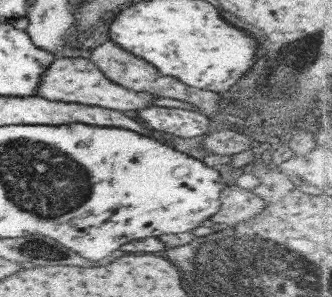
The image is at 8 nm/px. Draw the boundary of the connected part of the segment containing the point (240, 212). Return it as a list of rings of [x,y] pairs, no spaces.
[[[226,185],[222,189],[222,193],[220,193],[220,209],[214,215],[208,217],[208,219],[213,221],[215,226],[224,225],[232,227],[256,217],[258,213],[264,211],[264,207],[266,207],[266,204],[264,204],[264,201],[256,193],[252,193],[252,191],[236,185]]]

